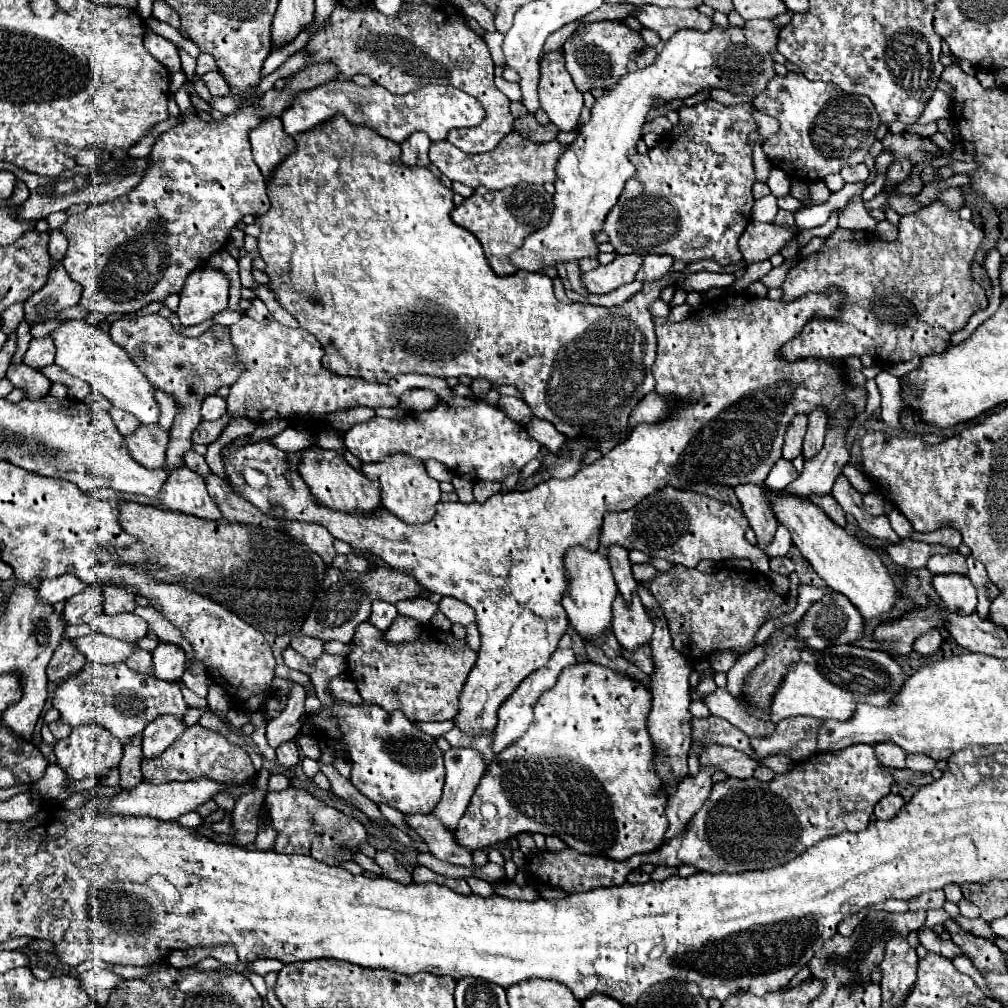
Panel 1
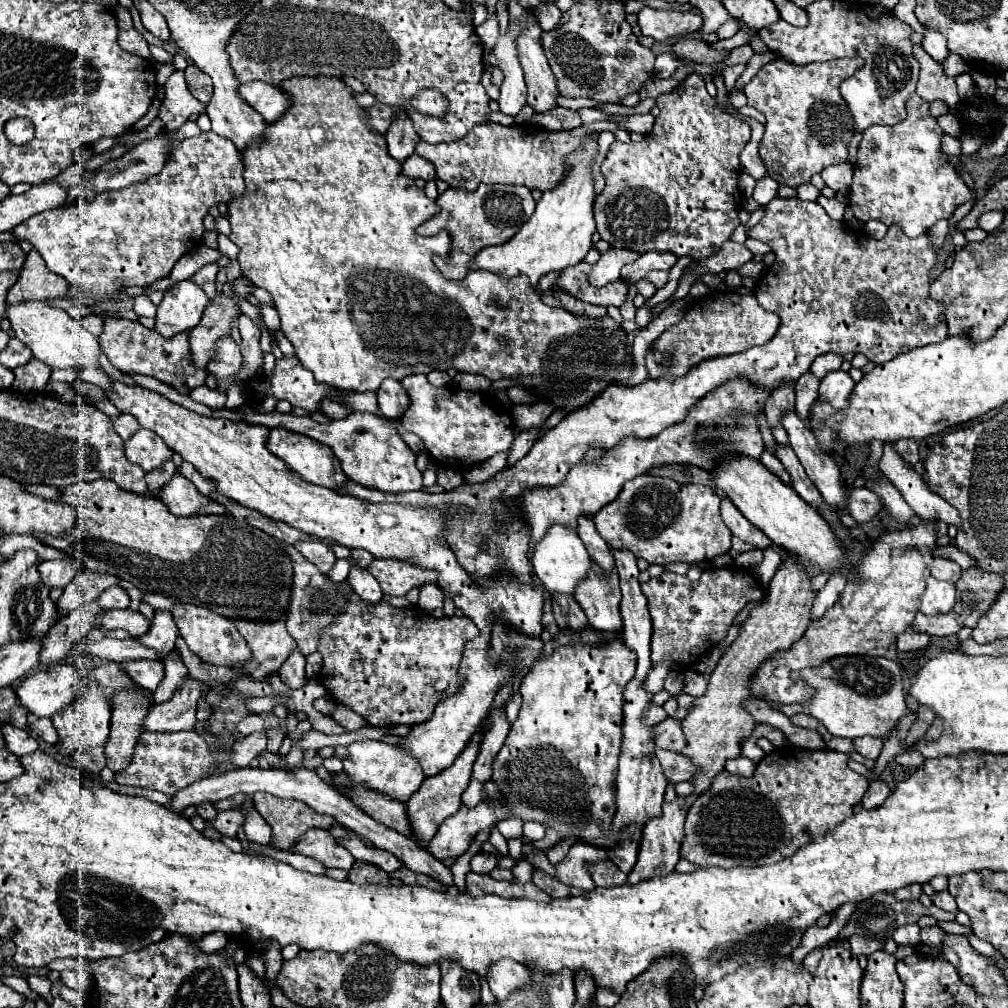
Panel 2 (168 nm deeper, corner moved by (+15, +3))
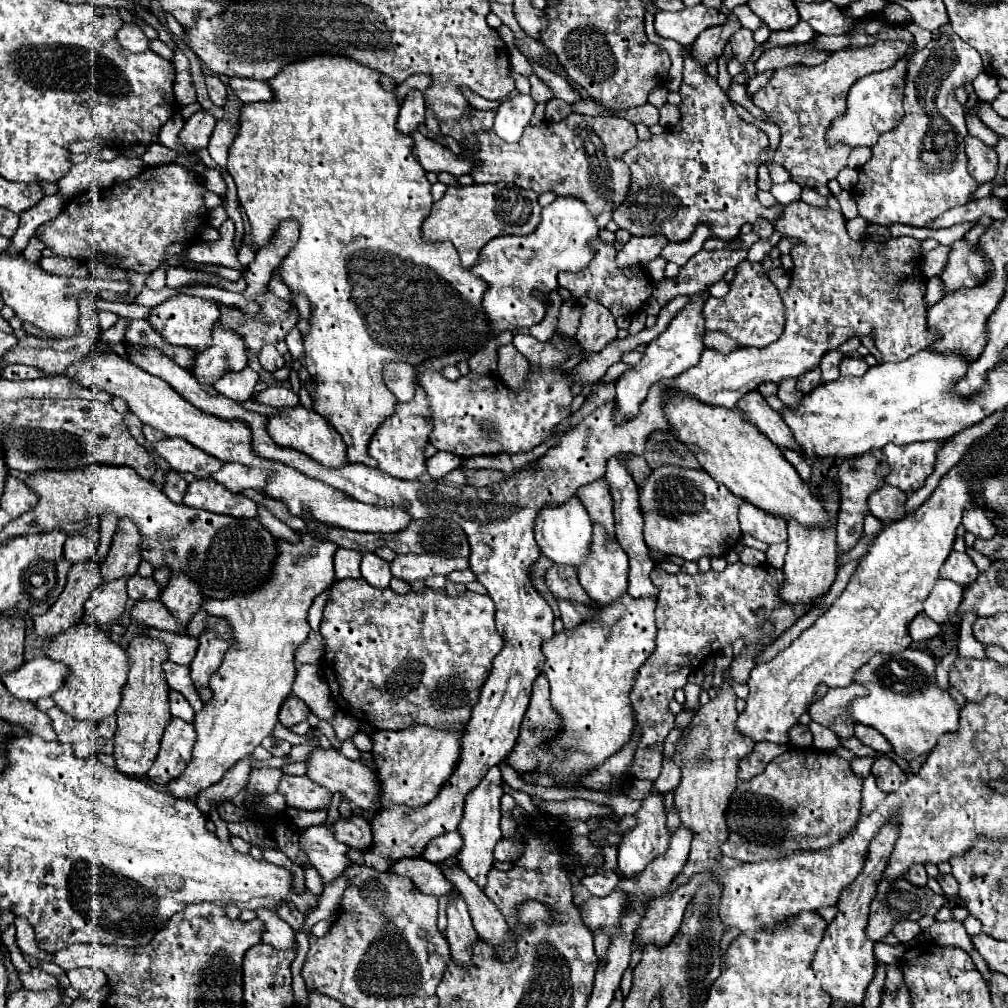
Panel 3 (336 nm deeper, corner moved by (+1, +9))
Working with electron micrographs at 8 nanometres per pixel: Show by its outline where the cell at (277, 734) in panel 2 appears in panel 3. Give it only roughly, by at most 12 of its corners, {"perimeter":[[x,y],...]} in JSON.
{"perimeter":[[289,694],[279,710],[285,728],[307,720],[309,708]]}

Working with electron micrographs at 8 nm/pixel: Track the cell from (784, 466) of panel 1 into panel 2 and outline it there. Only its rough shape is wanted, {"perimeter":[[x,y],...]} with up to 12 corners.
{"perimeter":[[767,450],[761,454],[761,462],[785,484],[791,484],[789,472]]}

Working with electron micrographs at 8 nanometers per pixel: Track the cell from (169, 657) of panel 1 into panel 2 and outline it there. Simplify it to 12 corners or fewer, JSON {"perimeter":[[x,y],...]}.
{"perimeter":[[155,610],[145,646],[167,656],[179,630],[169,610]]}

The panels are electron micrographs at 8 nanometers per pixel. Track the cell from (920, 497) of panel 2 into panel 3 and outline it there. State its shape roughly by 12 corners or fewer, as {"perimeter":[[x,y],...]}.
{"perimeter":[[981,508],[963,512],[963,526],[977,538],[995,536]]}

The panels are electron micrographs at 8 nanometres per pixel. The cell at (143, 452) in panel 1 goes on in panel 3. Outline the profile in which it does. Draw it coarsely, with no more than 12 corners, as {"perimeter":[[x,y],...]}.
{"perimeter":[[183,438],[159,440],[153,452],[175,472],[207,478],[223,462]]}

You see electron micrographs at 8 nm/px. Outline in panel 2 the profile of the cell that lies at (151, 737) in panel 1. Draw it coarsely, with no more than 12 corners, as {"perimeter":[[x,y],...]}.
{"perimeter":[[187,676],[165,704],[153,704],[147,732],[193,730],[201,682]]}

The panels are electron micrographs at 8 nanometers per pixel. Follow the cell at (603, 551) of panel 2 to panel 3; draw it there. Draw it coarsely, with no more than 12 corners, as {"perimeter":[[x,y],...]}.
{"perimeter":[[603,480],[577,490],[591,520],[615,536],[613,500]]}

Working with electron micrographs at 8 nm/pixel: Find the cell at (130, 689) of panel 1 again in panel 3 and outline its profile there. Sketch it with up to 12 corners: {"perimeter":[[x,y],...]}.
{"perimeter":[[39,656],[3,676],[13,696],[37,702],[63,688],[71,670]]}

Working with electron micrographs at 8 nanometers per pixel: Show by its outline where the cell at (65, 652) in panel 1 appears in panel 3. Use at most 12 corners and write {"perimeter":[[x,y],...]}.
{"perimeter":[[127,580],[99,584],[85,604],[95,626],[113,624],[127,606]]}

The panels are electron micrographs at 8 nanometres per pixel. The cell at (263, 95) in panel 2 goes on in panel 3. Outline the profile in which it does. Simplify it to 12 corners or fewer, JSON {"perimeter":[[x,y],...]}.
{"perimeter":[[231,78],[243,100],[271,102],[273,90],[263,80]]}

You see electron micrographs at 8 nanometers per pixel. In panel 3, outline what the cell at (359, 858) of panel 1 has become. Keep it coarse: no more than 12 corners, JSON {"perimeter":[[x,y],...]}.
{"perimeter":[[341,794],[333,796],[327,822],[303,830],[299,848],[331,882],[353,864],[351,846],[337,842],[331,824]]}

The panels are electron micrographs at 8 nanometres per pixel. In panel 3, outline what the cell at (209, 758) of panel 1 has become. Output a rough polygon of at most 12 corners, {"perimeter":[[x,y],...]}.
{"perimeter":[[171,718],[147,778],[165,786],[185,772],[197,732]]}

